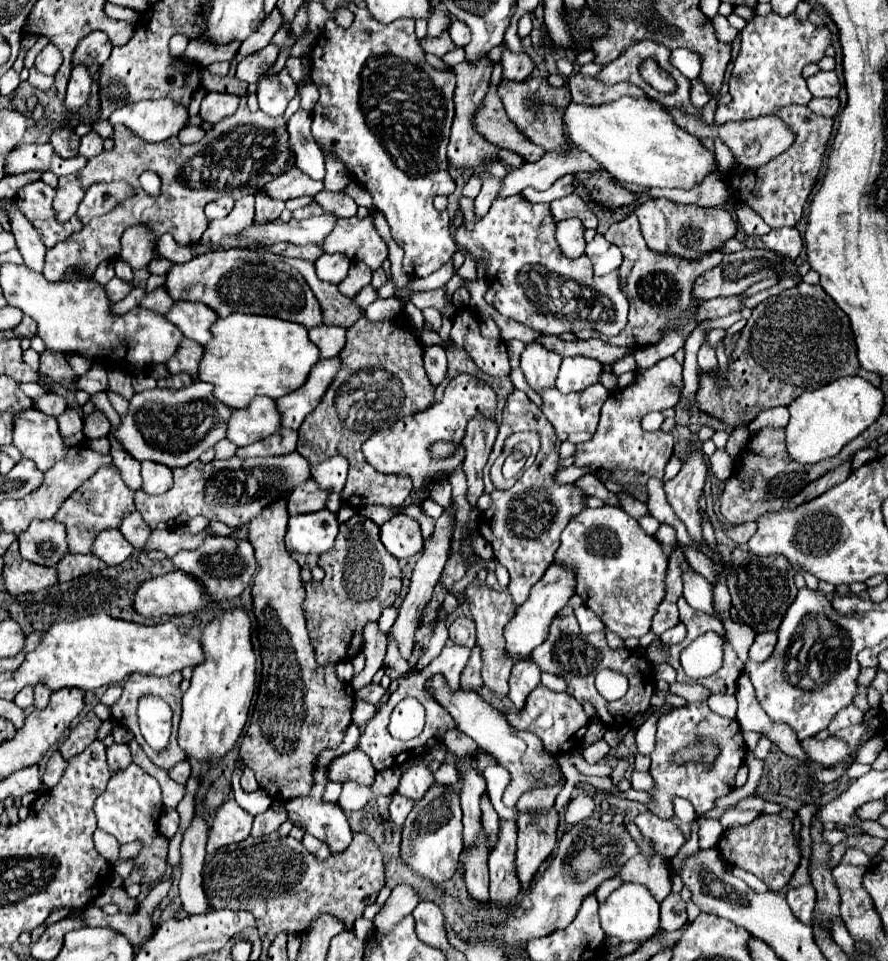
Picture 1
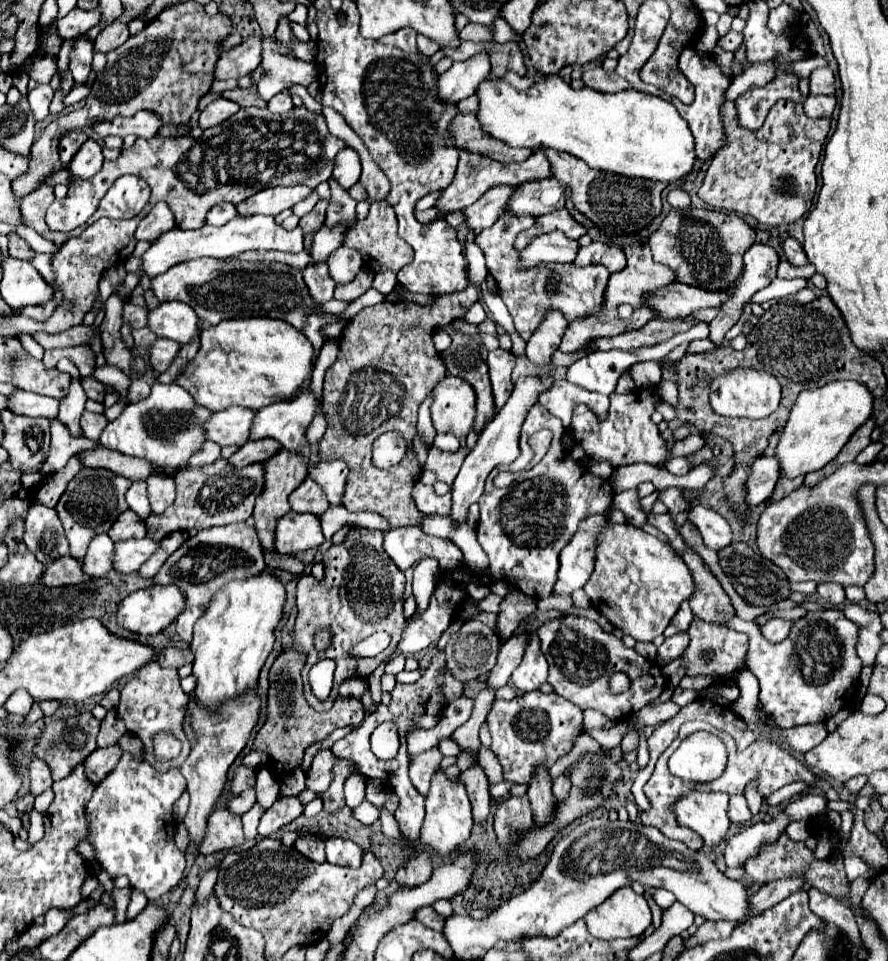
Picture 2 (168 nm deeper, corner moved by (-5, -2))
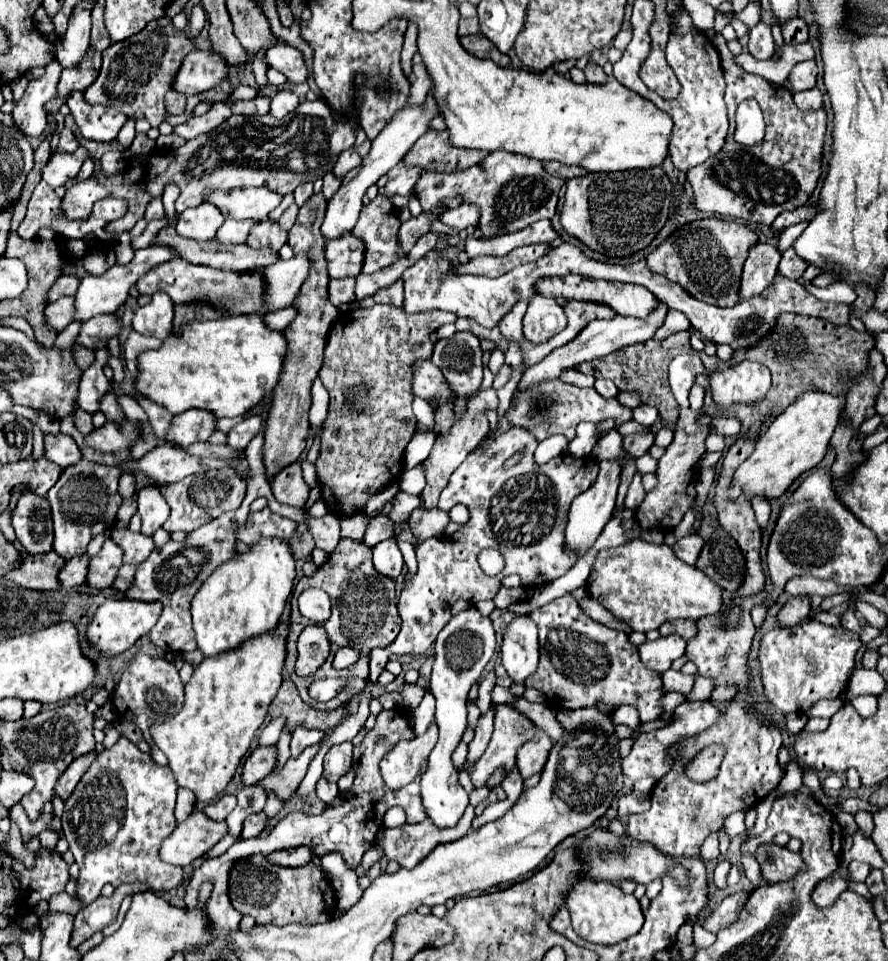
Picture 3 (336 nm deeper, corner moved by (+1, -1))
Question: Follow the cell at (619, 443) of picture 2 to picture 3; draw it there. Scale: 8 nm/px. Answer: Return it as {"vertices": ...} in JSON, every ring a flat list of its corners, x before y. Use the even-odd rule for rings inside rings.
{"vertices":[[560,379,524,389,524,393,516,397,516,405,512,405,512,423,530,429,538,441,546,439,552,433,564,433,568,441,572,441,576,437,576,425,580,421,602,423,606,419,614,419,618,429,622,423,632,419,632,409,624,407,616,397,604,399,600,393,596,393,596,389,578,389,574,385,564,385]]}

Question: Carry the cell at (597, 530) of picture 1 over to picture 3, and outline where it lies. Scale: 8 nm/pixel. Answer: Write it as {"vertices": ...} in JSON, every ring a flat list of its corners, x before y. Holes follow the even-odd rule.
{"vertices":[[630,539,620,547,602,549,592,565,586,589,588,595,604,605,616,619,628,623,632,631,642,633,658,629,662,623,676,617,698,619,722,607,722,587,700,569,680,561,672,547,654,545,644,539]]}

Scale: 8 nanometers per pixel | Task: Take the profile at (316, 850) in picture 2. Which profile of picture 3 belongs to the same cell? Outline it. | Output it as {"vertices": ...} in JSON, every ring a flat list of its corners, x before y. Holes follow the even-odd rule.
{"vertices":[[300,845,300,847,292,847,292,849,278,849,276,853,270,853,270,861,276,865,288,865,288,867,302,867,308,865,312,861,314,853,310,851,310,847]]}

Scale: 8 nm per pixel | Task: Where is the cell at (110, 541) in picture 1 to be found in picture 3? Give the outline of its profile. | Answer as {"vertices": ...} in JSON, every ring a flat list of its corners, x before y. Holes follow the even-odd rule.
{"vertices":[[86,553,66,561,64,569,60,571,60,581,62,581,64,589,72,589,72,587,86,581,86,577,88,577,88,561,90,561,90,557]]}

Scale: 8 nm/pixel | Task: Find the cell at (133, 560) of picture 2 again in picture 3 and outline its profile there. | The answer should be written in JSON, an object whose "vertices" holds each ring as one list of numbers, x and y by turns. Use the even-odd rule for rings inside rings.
{"vertices":[[106,539,100,553,90,559,90,571,86,583,90,587,110,587,118,575,118,569,124,565,124,551,114,541]]}

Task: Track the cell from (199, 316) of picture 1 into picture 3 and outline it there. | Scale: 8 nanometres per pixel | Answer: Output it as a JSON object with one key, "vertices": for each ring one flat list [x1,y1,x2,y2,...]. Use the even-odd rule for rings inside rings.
{"vertices":[[160,291,152,295,152,301,148,305,136,309,132,327,142,335,150,335,164,341,172,333,172,317,174,317,174,303,164,291]]}

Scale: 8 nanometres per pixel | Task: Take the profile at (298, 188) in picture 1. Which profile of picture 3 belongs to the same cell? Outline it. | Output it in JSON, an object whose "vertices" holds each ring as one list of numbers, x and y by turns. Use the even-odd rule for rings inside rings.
{"vertices":[[234,189,234,193,212,193,208,203,214,203,226,219,244,219,252,217,264,221,272,209,276,209,282,201,280,193,270,189]]}

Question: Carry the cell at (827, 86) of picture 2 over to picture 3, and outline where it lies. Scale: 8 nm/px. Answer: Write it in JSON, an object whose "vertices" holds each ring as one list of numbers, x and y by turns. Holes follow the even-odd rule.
{"vertices":[[814,59,812,61,802,61,792,69,788,81,792,83,794,91,806,91,806,89,816,87,816,75,818,75,816,61]]}

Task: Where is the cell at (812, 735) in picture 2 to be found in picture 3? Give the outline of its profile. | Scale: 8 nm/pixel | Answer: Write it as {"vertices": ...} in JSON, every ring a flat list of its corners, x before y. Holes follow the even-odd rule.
{"vertices":[[810,717,808,719,808,723,806,723,806,727,800,731,800,733,820,733,820,731,824,731,826,727,828,727,828,719,822,719,822,717]]}

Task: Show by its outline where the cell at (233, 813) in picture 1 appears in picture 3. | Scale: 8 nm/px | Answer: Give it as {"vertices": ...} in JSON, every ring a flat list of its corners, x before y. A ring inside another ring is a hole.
{"vertices":[[194,811,184,823,180,823,172,837,160,847,160,857,172,865,190,865,194,859,210,851,222,837,228,835,226,821,212,821,206,813]]}

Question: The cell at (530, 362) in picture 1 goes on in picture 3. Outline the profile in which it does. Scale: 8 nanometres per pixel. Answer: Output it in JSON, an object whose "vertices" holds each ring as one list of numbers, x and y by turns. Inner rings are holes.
{"vertices":[[532,297,524,315,524,337,540,345,566,327,566,315,552,297]]}

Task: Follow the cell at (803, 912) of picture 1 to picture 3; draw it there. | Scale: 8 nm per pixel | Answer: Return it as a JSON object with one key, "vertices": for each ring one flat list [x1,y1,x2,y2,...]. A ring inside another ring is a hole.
{"vertices":[[834,877,834,879,828,879,828,881,820,881,818,887,812,893,812,903,816,907,824,909,824,907,832,905,842,891,846,891,846,881,842,877]]}

